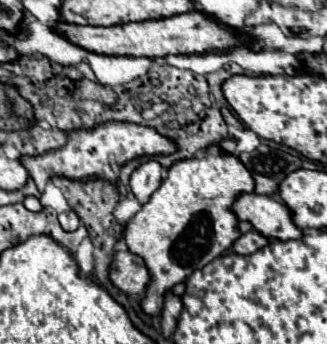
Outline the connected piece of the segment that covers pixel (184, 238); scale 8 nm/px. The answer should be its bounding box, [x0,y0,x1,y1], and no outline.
[125,144,255,314]

